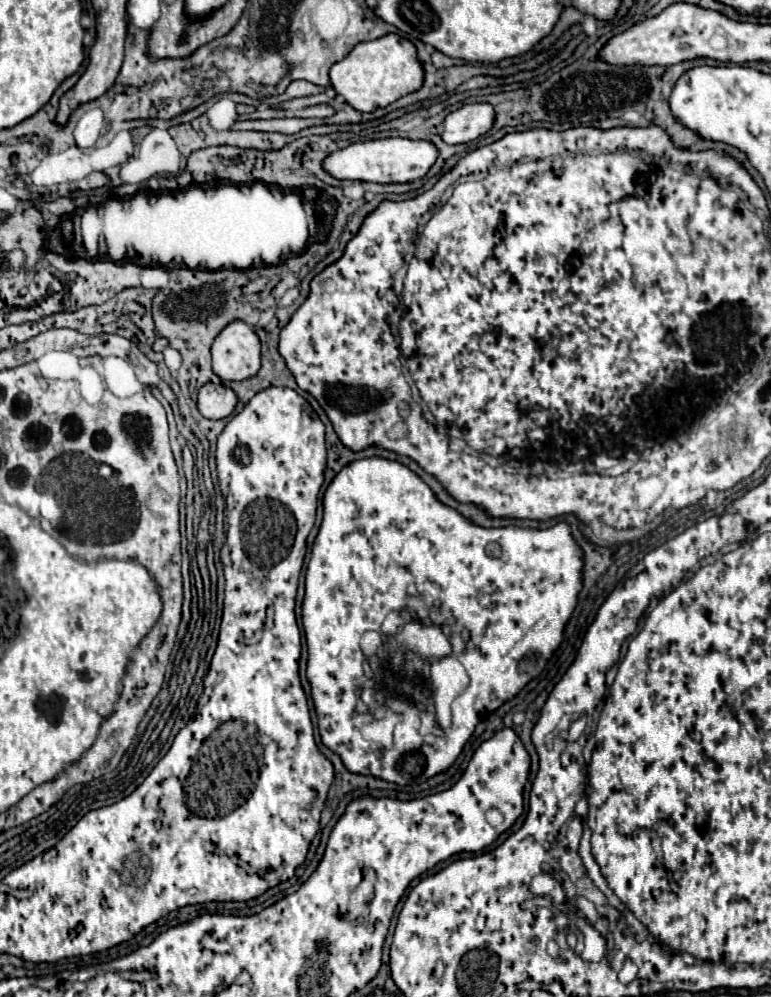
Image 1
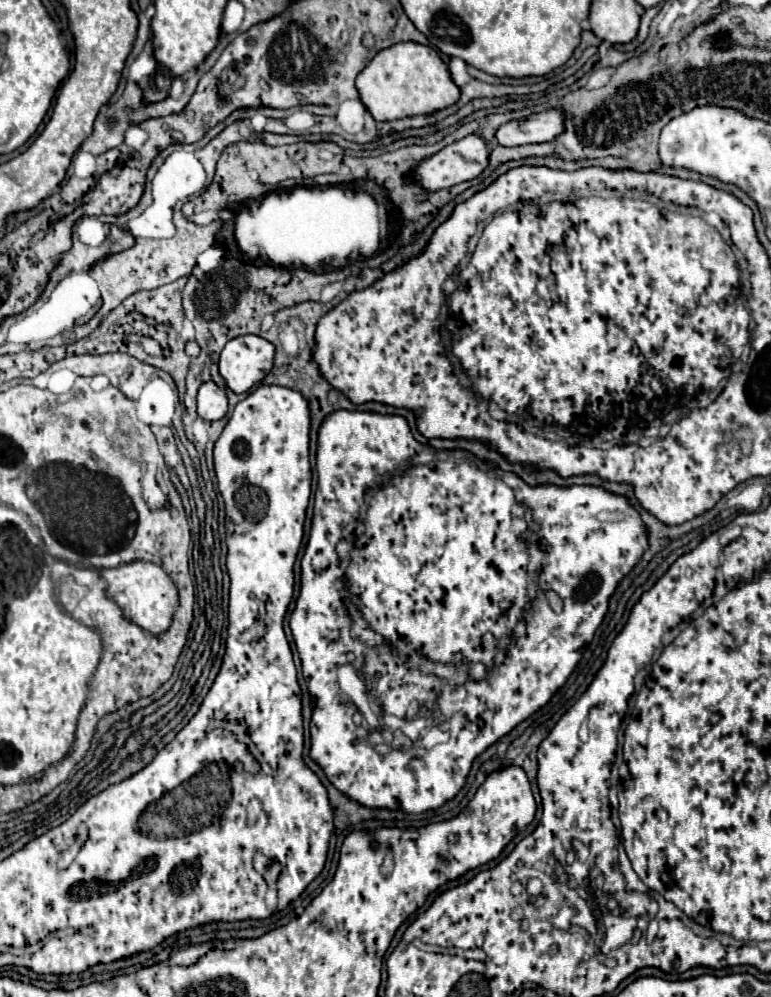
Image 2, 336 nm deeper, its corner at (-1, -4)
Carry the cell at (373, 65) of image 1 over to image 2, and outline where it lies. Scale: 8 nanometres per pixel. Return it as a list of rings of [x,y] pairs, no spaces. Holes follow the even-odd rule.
[[[400,42],[398,46],[380,50],[372,58],[372,62],[366,66],[366,70],[362,70],[362,74],[358,74],[356,88],[360,92],[362,104],[368,108],[368,112],[376,120],[398,120],[398,118],[418,116],[418,114],[422,114],[422,116],[434,114],[438,110],[444,110],[444,108],[456,104],[460,98],[460,88],[452,82],[450,70],[448,70],[446,62],[440,58],[440,54],[434,48],[418,44],[418,42]]]

